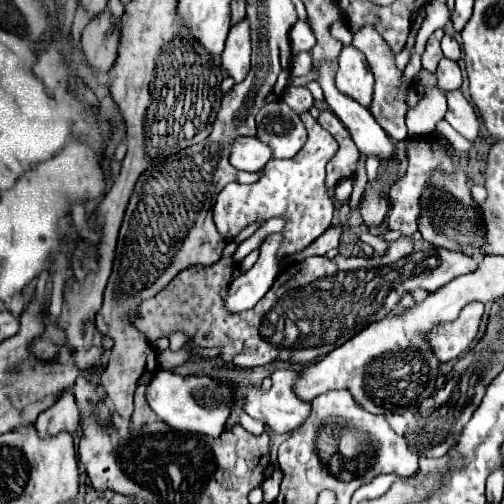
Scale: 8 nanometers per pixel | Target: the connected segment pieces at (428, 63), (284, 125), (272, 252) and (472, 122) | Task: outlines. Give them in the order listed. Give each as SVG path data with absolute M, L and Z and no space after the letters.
M436 30L430 38L428 38L428 44L426 44L426 52L422 54L422 66L430 72L436 70L438 62L444 58L442 50L440 50L440 40L444 36L444 30Z
M282 100L266 104L256 116L258 140L270 146L274 158L294 158L306 142L306 128L300 116Z
M270 234L266 242L260 246L258 262L242 276L228 286L228 294L224 296L224 306L228 312L242 312L254 308L254 304L268 292L268 288L278 278L280 260L276 256L280 244L280 234Z
M452 90L446 92L448 98L448 112L444 116L444 120L458 132L462 134L466 140L474 140L478 136L480 130L480 120L474 112L474 108L470 106L470 102L462 96L460 90Z

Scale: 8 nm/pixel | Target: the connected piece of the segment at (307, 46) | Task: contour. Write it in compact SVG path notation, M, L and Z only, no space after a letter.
M298 20L298 22L294 24L294 28L290 30L290 46L292 46L292 52L294 52L294 54L308 52L308 50L312 50L314 42L316 42L316 40L314 40L314 34L312 34L308 22Z

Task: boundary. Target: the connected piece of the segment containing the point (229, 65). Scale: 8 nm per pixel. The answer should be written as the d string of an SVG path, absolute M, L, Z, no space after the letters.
M244 20L230 28L222 52L222 68L234 82L242 82L250 72L250 26Z

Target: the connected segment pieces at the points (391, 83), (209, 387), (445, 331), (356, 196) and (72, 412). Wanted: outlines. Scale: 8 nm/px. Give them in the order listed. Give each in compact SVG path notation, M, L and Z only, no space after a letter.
M370 26L360 28L354 34L352 46L358 48L366 56L368 66L370 66L374 78L376 78L376 84L374 84L374 100L370 104L370 112L374 114L376 122L386 130L386 134L390 138L404 140L408 136L408 130L406 130L406 124L404 124L404 116L408 112L408 106L406 106L406 92L400 92L402 72L394 64L394 54L390 52L390 48L386 48L386 42L382 40L382 36L374 28L370 28Z
M158 370L146 388L146 400L150 408L158 414L158 418L166 422L170 428L180 432L198 432L198 434L218 438L224 432L226 420L230 416L228 404L232 408L234 390L228 384L218 382L206 374L182 378L180 374Z
M470 302L462 308L456 320L436 324L430 330L426 340L434 356L440 360L440 364L458 358L470 346L470 342L476 338L482 314L484 314L484 304Z
M362 156L360 166L358 166L358 172L356 172L356 176L354 176L354 192L352 192L352 198L350 198L350 210L356 210L356 208L360 206L360 200L362 200L368 183L368 177L366 172L364 172L362 162L364 162L364 156Z
M66 390L48 410L44 410L38 416L36 428L38 428L40 436L52 436L52 434L58 434L62 430L74 434L78 428L78 422L80 422L80 416L78 416L74 396L70 390Z

